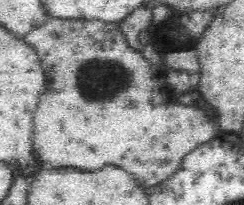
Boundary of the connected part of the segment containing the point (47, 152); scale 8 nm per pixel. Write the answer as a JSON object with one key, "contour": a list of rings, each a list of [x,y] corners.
{"contour":[[[47,18],[35,27],[35,29],[26,33],[23,39],[25,39],[25,43],[28,43],[35,50],[46,82],[43,93],[39,95],[37,107],[33,111],[33,149],[35,149],[35,153],[37,153],[37,157],[41,159],[41,162],[51,163],[55,167],[79,167],[79,169],[87,169],[87,171],[97,171],[97,169],[108,164],[115,165],[122,167],[124,171],[127,171],[132,176],[139,186],[146,189],[172,177],[185,155],[191,153],[199,145],[207,143],[207,141],[213,139],[219,133],[215,124],[208,120],[204,112],[196,109],[193,105],[169,104],[169,101],[161,99],[161,93],[165,93],[163,87],[166,86],[163,72],[159,67],[151,65],[144,58],[141,51],[135,51],[127,44],[127,40],[117,23],[87,21],[78,24],[69,20]]]}

